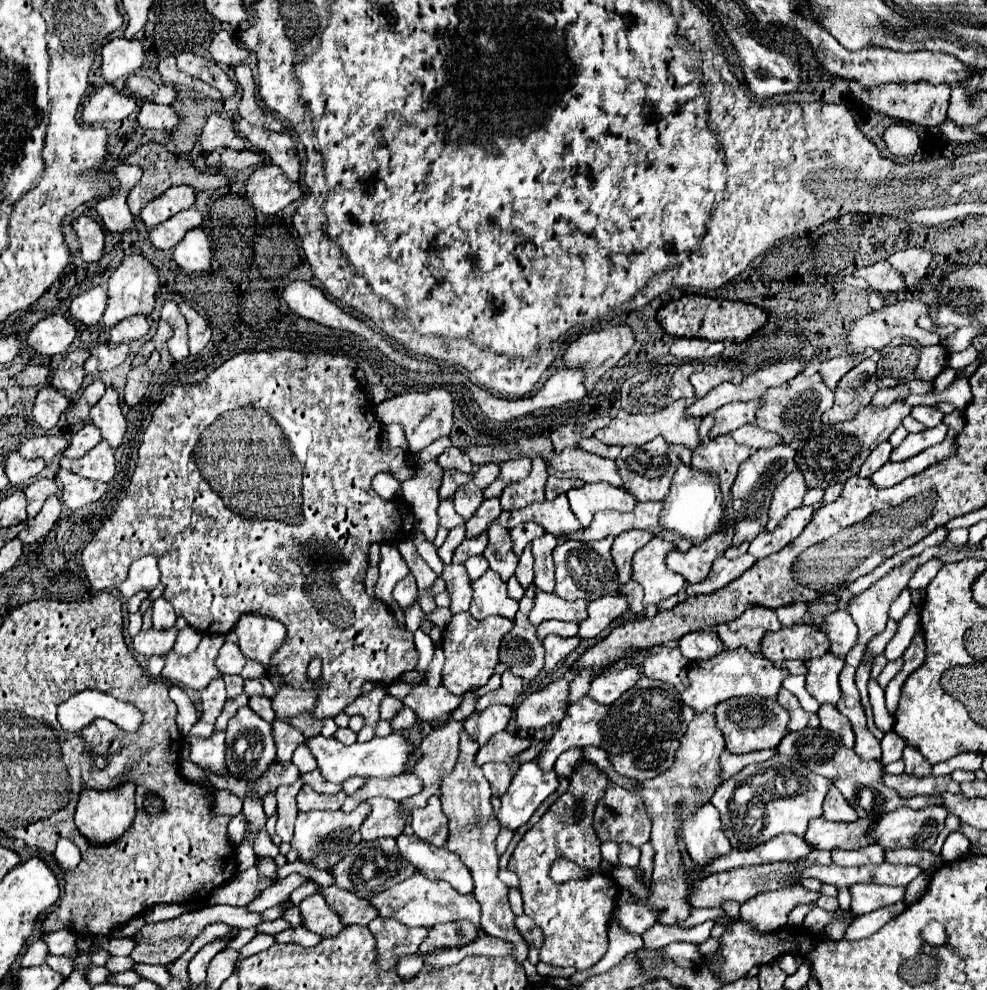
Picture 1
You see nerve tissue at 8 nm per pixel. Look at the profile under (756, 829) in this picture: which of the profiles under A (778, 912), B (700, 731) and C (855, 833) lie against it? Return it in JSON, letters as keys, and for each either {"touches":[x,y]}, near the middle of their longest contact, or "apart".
{"A":"apart","B":{"touches":[714,791]},"C":{"touches":[808,824]}}

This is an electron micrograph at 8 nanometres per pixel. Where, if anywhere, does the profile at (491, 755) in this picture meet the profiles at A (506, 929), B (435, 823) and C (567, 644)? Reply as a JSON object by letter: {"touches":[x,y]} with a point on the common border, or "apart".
{"A":{"touches":[475,757]},"B":"apart","C":"apart"}

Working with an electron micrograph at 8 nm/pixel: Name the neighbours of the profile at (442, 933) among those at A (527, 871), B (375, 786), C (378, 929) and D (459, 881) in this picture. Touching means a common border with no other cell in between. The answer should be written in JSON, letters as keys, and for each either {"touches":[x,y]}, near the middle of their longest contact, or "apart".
{"A":"apart","B":"apart","C":{"touches":[423,939]},"D":"apart"}

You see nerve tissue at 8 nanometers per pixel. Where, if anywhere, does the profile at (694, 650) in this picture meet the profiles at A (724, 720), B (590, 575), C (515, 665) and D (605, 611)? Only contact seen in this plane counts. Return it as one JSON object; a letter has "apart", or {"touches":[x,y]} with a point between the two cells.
{"A":"apart","B":"apart","C":"apart","D":"apart"}

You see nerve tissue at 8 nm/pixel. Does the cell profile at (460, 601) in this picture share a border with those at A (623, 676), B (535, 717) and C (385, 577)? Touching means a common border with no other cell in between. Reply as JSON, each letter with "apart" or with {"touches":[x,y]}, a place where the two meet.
{"A":"apart","B":"apart","C":"apart"}

